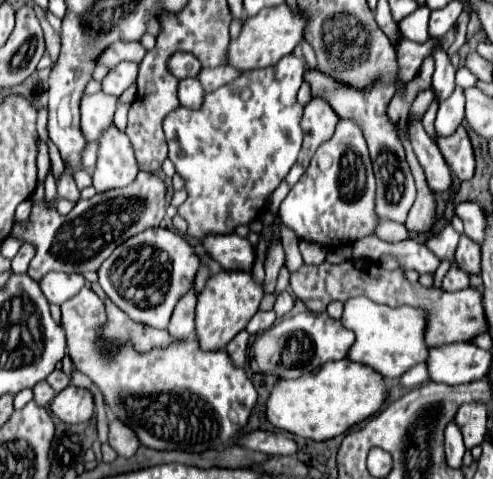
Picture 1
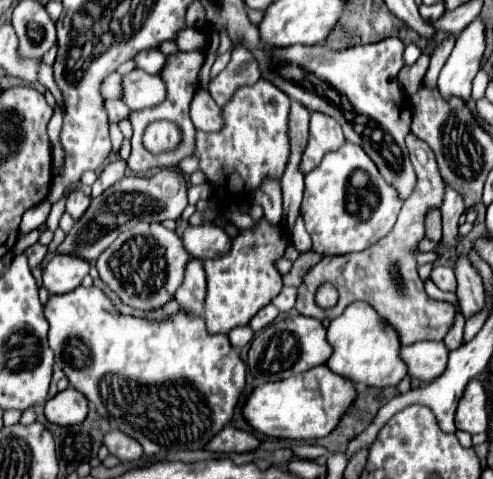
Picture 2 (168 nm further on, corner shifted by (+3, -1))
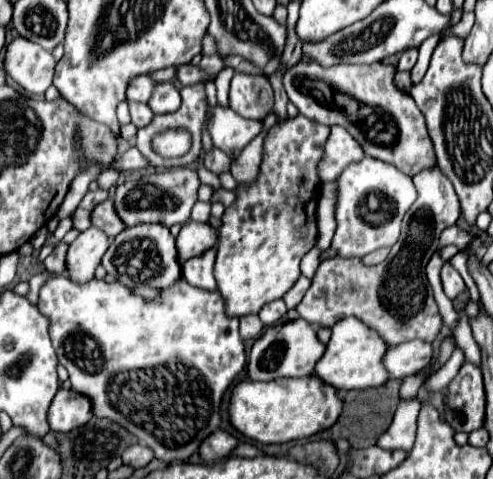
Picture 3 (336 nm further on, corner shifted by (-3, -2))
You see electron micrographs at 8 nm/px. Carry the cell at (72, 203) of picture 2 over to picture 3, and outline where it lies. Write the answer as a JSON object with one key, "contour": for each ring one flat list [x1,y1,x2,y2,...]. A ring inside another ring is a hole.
{"contour":[[107,198,105,202,97,204,93,210,91,210,91,226,107,232,111,238,115,238,125,226,123,222,119,220,119,216,115,214,115,208,113,208,113,200]]}

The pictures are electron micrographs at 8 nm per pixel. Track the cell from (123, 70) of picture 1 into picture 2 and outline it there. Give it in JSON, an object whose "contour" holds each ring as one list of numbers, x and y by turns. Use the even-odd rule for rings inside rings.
{"contour":[[135,69,123,77,123,101,133,111,155,107,165,99,167,93,161,77,153,77,141,69]]}

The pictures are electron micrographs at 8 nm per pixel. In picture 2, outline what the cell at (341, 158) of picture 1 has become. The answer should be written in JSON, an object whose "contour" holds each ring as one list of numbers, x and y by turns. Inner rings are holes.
{"contour":[[345,143,345,147,341,147,337,153,327,153,321,165,305,175,305,195,301,211,305,217,307,231,313,239,313,249,321,255,347,255,369,249,371,245,387,237,387,233,397,221,401,207,403,201,399,199,397,189,393,189,393,185,389,185,381,177,377,165,367,157,367,153,359,145]]}

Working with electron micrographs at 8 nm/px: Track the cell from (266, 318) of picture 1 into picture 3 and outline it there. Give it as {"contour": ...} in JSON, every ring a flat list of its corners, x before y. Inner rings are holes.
{"contour":[[275,300,275,302,269,302,267,306,263,306,263,310,259,312,259,318,261,318,263,326,271,326,271,324,275,324,285,312,287,312,285,302,283,302,283,300]]}

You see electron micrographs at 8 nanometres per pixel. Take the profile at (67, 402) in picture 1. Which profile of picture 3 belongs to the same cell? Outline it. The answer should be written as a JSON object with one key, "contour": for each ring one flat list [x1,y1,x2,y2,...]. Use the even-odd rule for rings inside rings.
{"contour":[[59,390,49,406,49,426,55,432,69,432,91,420,91,400,75,390]]}

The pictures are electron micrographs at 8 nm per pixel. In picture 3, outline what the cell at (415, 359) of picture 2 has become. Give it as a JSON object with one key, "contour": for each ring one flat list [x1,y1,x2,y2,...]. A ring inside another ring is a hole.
{"contour":[[403,342,399,346,391,346,383,358,383,364,391,378,405,378,411,374,419,374,433,362,433,346,429,342]]}

